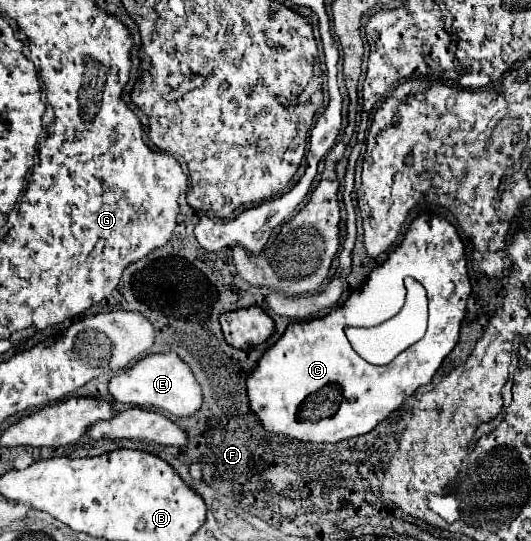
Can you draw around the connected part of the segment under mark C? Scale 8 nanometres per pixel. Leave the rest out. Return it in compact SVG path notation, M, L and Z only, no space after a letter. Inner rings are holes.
M427 211L421 213L409 225L401 245L387 257L383 265L375 267L369 273L369 279L359 289L355 289L339 309L333 309L325 317L291 323L285 335L271 349L263 353L257 369L247 379L251 409L255 409L255 415L261 419L265 431L289 435L299 441L337 443L343 439L369 433L375 425L387 419L389 413L395 411L409 395L413 395L421 385L431 383L435 371L439 369L443 359L453 351L453 347L459 341L459 329L465 317L469 293L471 293L471 281L469 281L469 271L467 271L467 255L465 255L465 245L457 229L439 215L433 215ZM407 275L415 277L427 289L429 329L425 337L421 339L421 343L397 355L397 359L393 359L389 365L383 365L383 367L369 365L355 351L351 351L351 345L343 329L349 325L373 327L373 325L383 323L385 319L391 319L391 315L397 315L403 305L403 279Z

